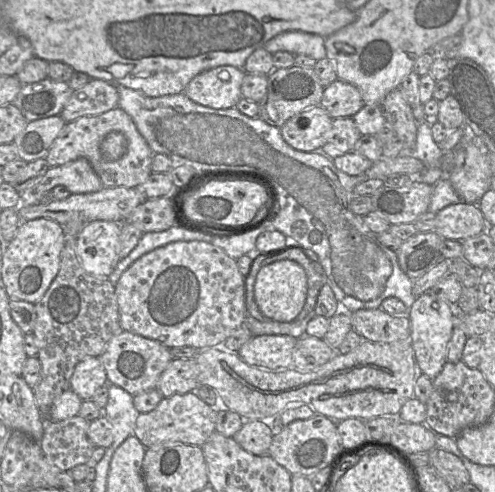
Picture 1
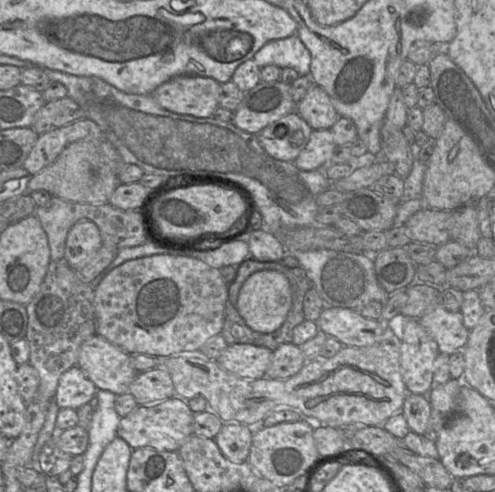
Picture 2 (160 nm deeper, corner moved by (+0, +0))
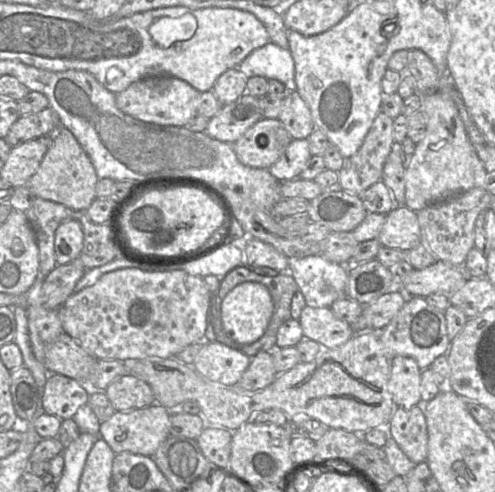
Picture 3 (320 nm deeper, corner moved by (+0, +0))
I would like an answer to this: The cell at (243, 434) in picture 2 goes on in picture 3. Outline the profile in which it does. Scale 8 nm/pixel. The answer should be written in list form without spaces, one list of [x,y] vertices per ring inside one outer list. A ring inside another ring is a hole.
[[[204,428],[197,438],[206,459],[221,469],[228,469],[232,432],[225,428]]]

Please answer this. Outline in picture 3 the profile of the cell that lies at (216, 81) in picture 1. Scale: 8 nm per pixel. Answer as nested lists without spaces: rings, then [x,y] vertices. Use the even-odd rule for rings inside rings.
[[[150,76],[116,94],[121,111],[139,120],[170,126],[185,126],[197,115],[201,93],[186,81],[172,76]]]

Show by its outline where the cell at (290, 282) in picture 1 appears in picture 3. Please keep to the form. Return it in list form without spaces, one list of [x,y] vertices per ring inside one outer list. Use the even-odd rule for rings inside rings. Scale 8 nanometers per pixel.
[[[258,282],[238,284],[221,302],[223,327],[240,345],[254,343],[263,336],[273,311],[269,290]]]

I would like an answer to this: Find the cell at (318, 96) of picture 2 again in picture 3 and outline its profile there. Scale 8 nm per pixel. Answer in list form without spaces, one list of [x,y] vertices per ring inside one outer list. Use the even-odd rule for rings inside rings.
[[[296,90],[288,91],[277,119],[293,139],[306,139],[315,130],[310,110]]]

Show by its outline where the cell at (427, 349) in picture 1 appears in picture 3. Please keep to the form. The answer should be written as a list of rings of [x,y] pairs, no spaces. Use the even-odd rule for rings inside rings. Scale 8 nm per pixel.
[[[395,356],[389,380],[389,392],[397,407],[411,408],[421,402],[421,373],[415,359]]]

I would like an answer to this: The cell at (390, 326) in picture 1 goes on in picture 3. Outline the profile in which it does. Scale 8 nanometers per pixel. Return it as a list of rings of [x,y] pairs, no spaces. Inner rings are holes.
[[[306,306],[298,321],[304,338],[318,342],[326,349],[343,345],[355,334],[353,326],[338,319],[329,307]]]

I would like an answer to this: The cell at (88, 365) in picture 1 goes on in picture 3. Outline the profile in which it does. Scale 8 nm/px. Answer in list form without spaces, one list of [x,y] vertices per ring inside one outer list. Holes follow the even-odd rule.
[[[48,374],[42,395],[45,414],[59,419],[72,418],[88,401],[90,388],[85,383],[61,374]]]

